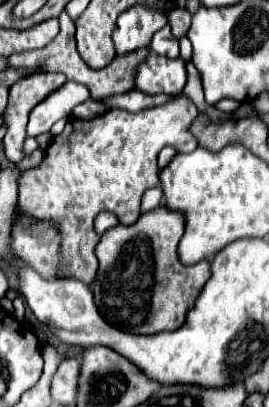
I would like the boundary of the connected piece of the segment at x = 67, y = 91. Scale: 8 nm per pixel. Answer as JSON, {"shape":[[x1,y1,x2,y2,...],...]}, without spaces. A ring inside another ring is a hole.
{"shape":[[75,82,63,84,59,90,51,92,49,98,45,98,45,102,39,102,35,110,29,114,27,136,39,136,49,132,57,120,67,118,69,110,73,110,73,106,85,102,87,98,89,98,87,86]]}

